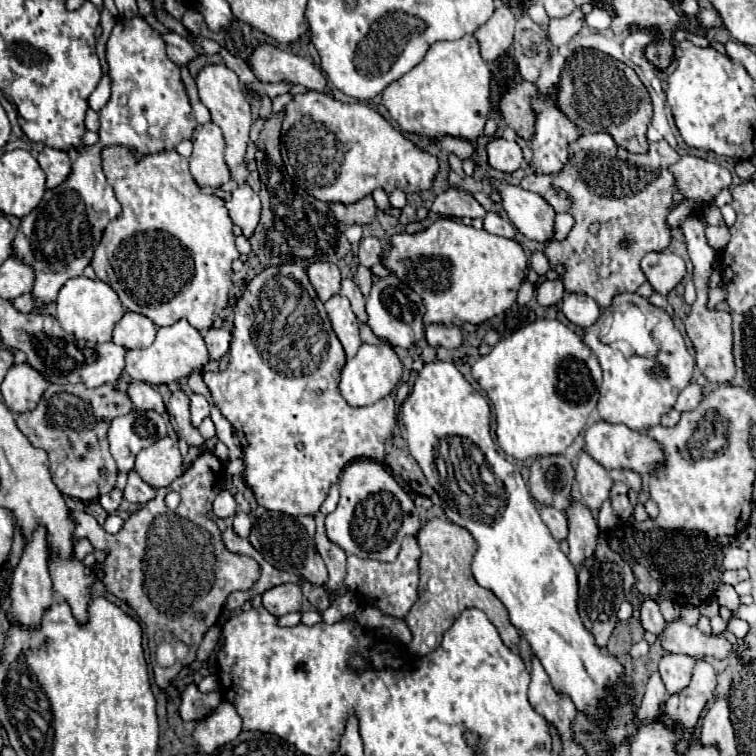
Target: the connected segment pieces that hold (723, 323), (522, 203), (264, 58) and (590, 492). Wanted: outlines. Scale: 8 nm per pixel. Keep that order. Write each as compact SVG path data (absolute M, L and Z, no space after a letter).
M691 310L687 320L685 320L687 336L693 342L695 348L695 362L697 368L703 372L703 376L709 382L717 384L727 384L735 376L735 364L733 364L733 342L731 342L731 316L729 312L719 312L719 310L703 310L695 312Z
M487 178L487 184L499 190L503 210L523 236L537 242L547 242L553 234L555 210L539 194L513 186L501 178Z
M259 44L255 52L249 56L249 68L261 82L283 82L289 80L293 84L301 84L309 90L327 92L323 72L311 64L309 60L283 52L271 44Z
M587 452L579 454L575 480L577 480L581 498L587 504L587 508L597 510L609 498L613 480L609 472L599 462L595 462Z

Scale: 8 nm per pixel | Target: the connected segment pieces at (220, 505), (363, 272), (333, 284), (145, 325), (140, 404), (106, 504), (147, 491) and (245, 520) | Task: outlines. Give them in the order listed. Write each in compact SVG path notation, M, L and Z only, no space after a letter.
M221 490L217 494L217 498L213 500L213 514L217 518L231 518L231 516L235 516L235 510L237 510L235 498L227 490Z
M359 265L356 273L357 284L364 296L368 296L372 288L372 276L369 268Z
M315 262L307 268L307 276L321 302L329 300L333 294L339 294L341 274L339 268L331 262Z
M125 312L113 330L113 342L123 348L147 348L153 344L157 326L143 314Z
M131 382L127 388L127 394L129 394L129 400L135 410L155 410L159 414L165 412L165 404L161 400L161 394L155 392L145 382Z
M113 488L109 494L103 494L103 496L99 498L99 504L101 504L109 514L113 514L113 512L117 512L121 500L123 500L123 492L121 492L119 488Z
M135 470L129 472L127 488L123 492L125 492L125 500L135 502L135 504L145 504L145 502L149 502L149 500L155 498L155 488L149 486L147 482L143 482L141 476Z
M237 514L237 516L233 518L233 528L235 528L235 534L237 534L237 536L247 538L247 536L249 536L249 530L251 530L249 516L247 516L247 514Z

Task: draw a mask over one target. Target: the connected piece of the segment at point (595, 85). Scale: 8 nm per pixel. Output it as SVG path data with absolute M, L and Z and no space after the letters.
M589 48L575 50L571 58L571 70L561 72L557 108L585 132L607 132L627 152L647 152L645 132L653 116L651 98L633 68Z

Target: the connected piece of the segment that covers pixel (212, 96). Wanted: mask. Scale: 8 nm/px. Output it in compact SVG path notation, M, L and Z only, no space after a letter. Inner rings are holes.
M207 64L197 74L197 88L199 88L201 102L211 112L211 120L223 130L225 144L227 144L225 162L229 166L229 172L237 180L237 184L243 186L249 176L249 170L243 160L245 160L245 150L247 150L249 130L251 130L251 106L243 92L243 86L239 84L237 74L233 70L229 70L225 64Z

